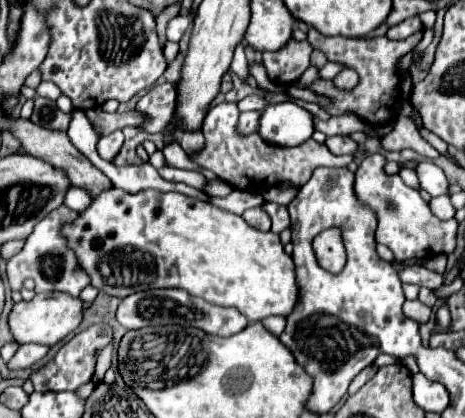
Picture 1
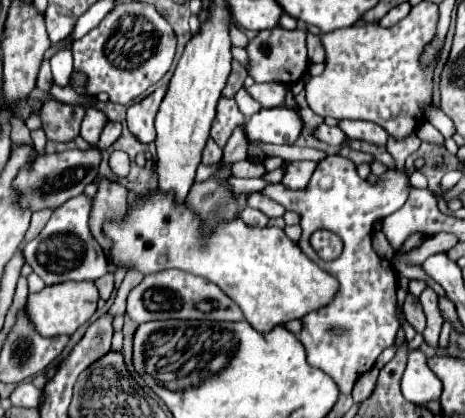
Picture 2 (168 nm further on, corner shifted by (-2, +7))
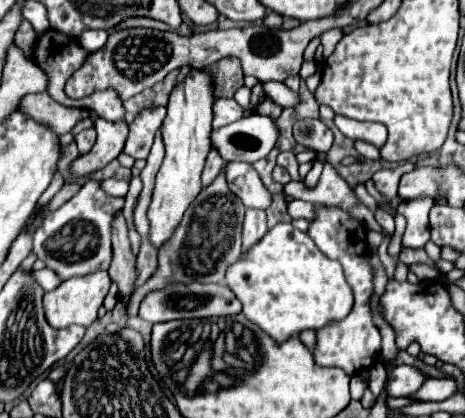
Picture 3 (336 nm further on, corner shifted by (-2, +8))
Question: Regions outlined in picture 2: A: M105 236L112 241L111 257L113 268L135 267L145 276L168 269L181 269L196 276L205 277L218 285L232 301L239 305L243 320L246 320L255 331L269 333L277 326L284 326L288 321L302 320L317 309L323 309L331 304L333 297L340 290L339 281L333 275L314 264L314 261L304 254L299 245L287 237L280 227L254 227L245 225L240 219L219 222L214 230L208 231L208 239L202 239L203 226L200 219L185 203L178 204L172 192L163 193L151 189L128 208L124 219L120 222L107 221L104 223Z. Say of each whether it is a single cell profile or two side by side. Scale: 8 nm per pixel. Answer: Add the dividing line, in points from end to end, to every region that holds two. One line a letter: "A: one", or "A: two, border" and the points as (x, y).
A: one

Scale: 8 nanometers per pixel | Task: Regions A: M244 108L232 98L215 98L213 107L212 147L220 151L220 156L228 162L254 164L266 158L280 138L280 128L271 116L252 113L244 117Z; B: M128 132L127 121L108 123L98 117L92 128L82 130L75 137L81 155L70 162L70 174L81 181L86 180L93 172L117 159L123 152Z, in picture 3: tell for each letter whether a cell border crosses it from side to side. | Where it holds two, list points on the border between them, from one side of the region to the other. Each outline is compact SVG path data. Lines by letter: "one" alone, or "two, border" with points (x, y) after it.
A: two, border (244, 118), (228, 123), (213, 129)
B: two, border (93, 126), (96, 132), (95, 142), (89, 150), (81, 155)

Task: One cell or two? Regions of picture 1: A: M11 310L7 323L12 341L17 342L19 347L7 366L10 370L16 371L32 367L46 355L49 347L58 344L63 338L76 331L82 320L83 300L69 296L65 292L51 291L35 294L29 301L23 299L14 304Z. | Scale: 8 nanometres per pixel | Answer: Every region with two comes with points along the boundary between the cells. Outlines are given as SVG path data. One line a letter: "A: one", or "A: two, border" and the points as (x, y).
A: two, border (19, 345), (21, 343), (37, 343), (48, 347)

